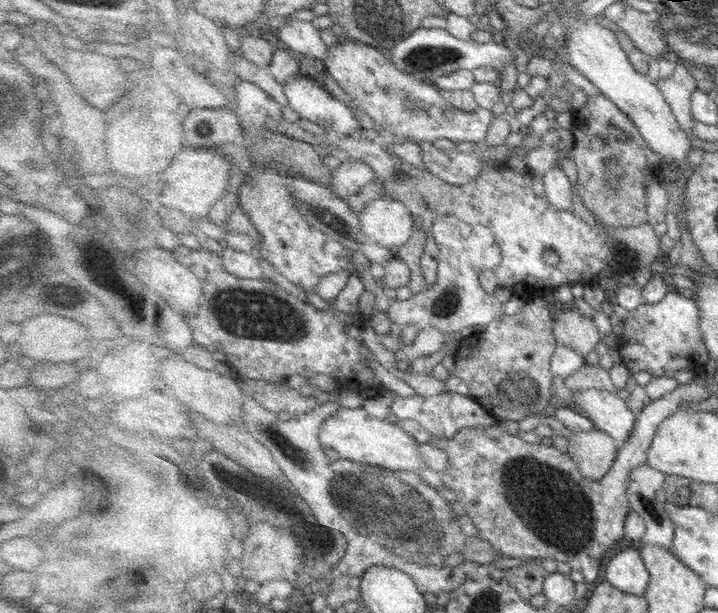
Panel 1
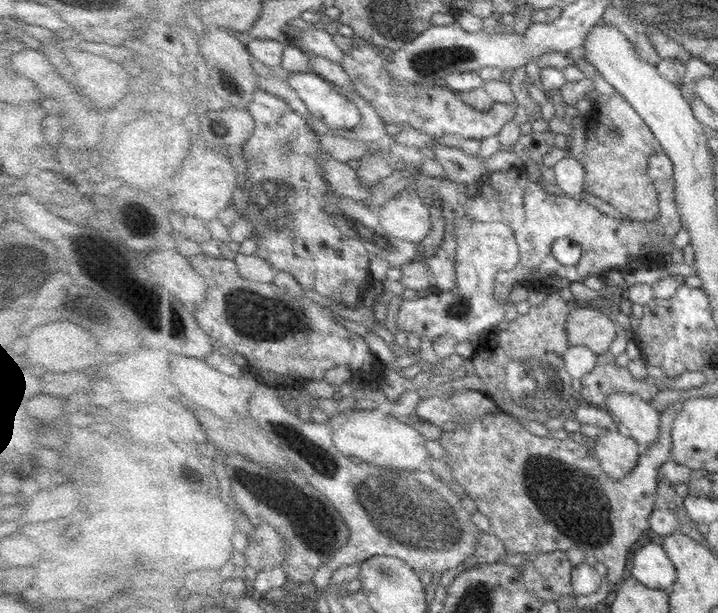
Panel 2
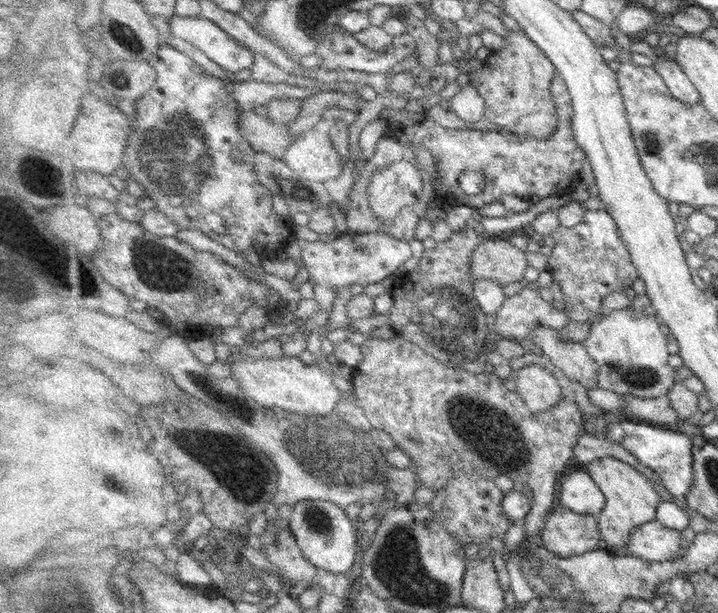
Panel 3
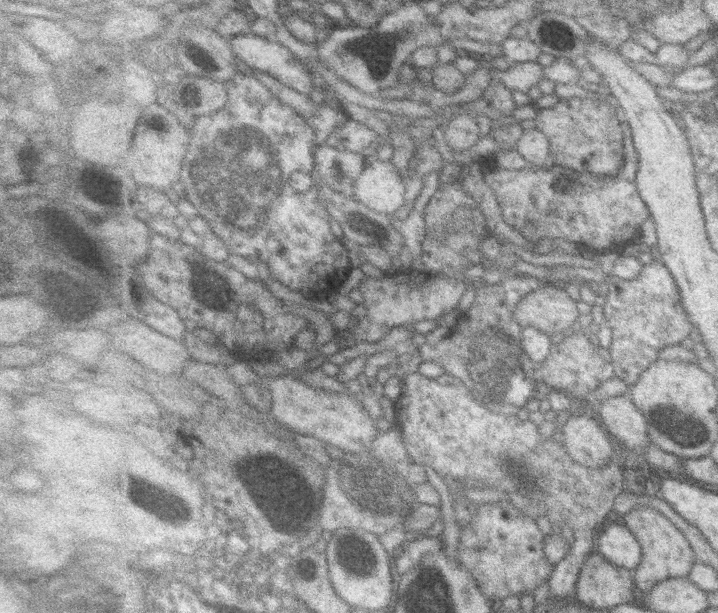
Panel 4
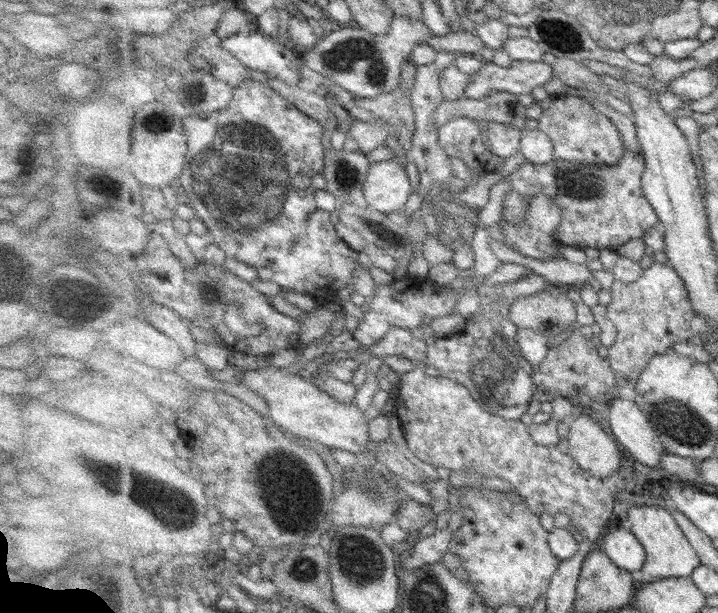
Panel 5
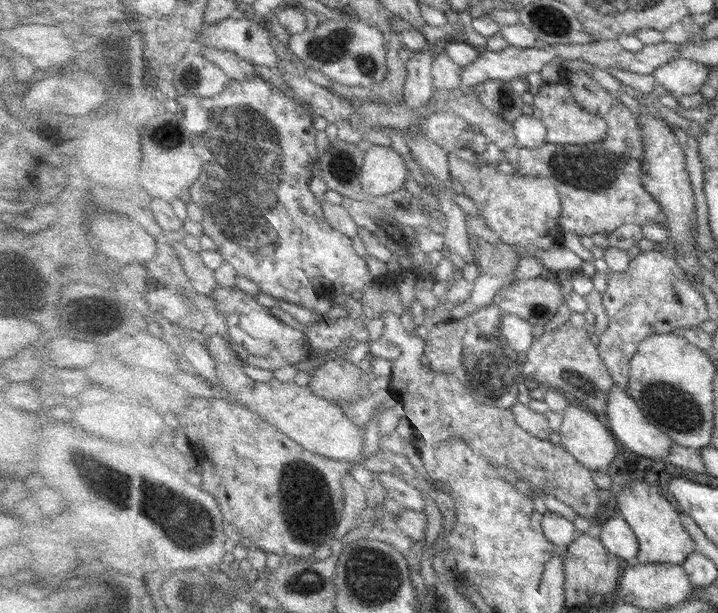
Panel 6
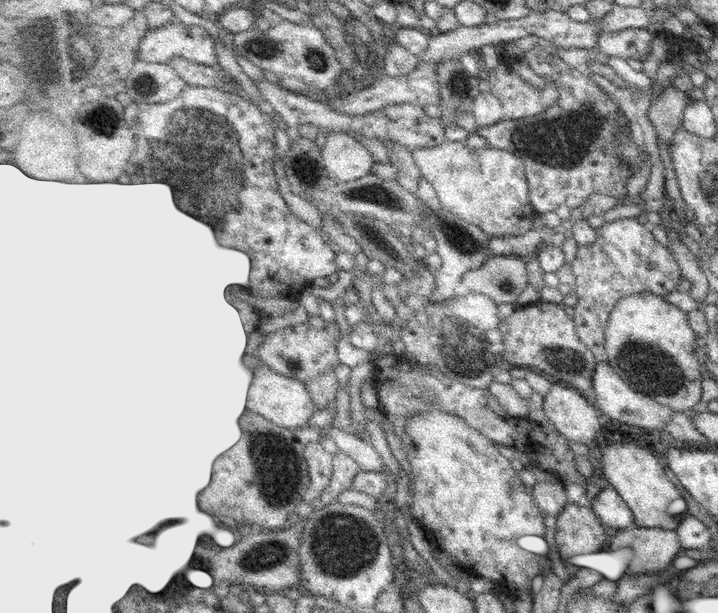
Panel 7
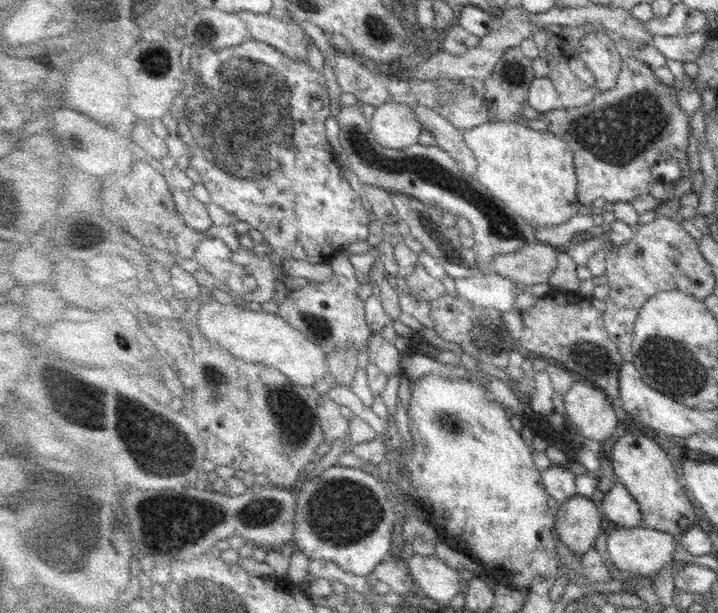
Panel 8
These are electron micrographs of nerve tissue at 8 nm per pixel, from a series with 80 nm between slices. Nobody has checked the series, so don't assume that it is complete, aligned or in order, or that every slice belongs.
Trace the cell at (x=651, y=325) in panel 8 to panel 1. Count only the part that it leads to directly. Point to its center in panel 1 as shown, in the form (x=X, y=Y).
(x=695, y=446)

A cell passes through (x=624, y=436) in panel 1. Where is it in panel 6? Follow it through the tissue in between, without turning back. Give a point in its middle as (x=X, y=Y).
(x=635, y=432)

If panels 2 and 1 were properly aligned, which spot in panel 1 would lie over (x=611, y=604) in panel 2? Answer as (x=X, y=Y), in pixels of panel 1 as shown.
(x=589, y=610)

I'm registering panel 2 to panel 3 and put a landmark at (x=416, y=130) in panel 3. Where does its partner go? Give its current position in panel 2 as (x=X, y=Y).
(x=516, y=195)

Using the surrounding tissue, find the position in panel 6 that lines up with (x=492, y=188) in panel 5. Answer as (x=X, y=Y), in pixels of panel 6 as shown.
(x=482, y=175)

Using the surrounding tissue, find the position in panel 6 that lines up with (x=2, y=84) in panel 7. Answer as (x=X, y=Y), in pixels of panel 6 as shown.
(x=72, y=91)

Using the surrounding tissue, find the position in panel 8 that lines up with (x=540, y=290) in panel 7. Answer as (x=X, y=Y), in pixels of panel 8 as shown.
(x=569, y=280)

